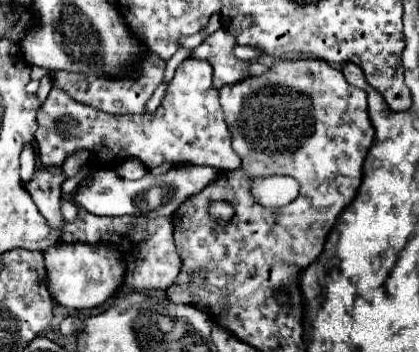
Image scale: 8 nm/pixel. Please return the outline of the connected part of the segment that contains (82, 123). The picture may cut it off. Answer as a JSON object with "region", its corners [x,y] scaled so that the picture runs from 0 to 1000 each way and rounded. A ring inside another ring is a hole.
{"region":[[[439,170],[391,278],[387,295],[368,324],[320,324],[320,330],[263,330],[253,318],[234,318],[215,301],[186,295],[158,261],[143,250],[124,250],[115,284],[95,301],[91,313],[91,375],[86,375],[86,403],[91,403],[91,449],[105,477],[124,472],[148,472],[158,443],[186,420],[224,420],[224,449],[248,460],[248,443],[258,438],[258,460],[286,460],[291,449],[329,449],[344,460],[344,472],[358,483],[387,460],[406,466],[482,466],[482,472],[506,472],[511,477],[573,477],[573,443],[549,420],[549,375],[539,364],[539,347],[530,335],[530,301],[520,290],[520,256],[506,244],[506,193],[492,170]],[[162,330],[172,341],[172,364],[162,381],[143,381],[134,364],[134,347]]]}

